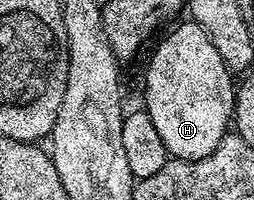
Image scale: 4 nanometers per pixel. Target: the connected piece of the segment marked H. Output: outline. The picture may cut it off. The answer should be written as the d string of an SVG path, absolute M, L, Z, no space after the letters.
M185 19L173 28L164 34L166 37L158 43L157 50L145 69L143 109L149 114L151 123L155 123L155 131L159 131L159 139L163 139L163 147L170 158L178 161L198 161L211 155L211 151L215 151L215 147L219 147L226 133L230 132L235 100L235 77L229 72L223 59L219 59L219 51L215 51L215 43L207 39L207 31L203 31L203 27L199 27L192 19Z

